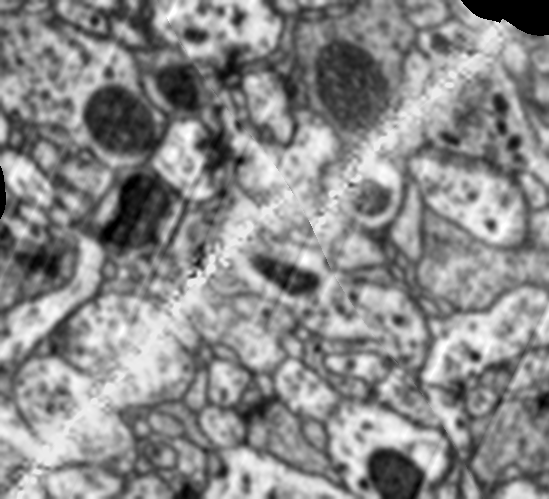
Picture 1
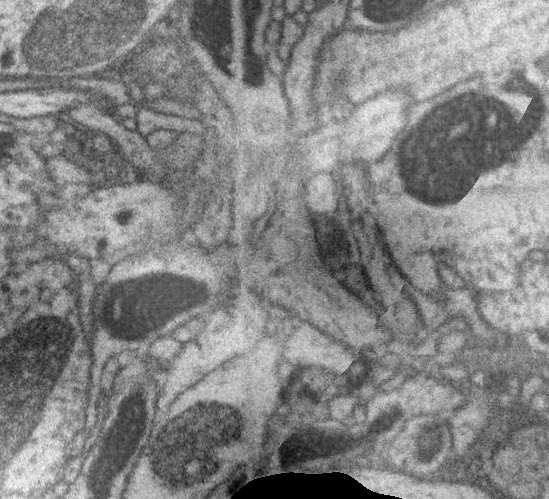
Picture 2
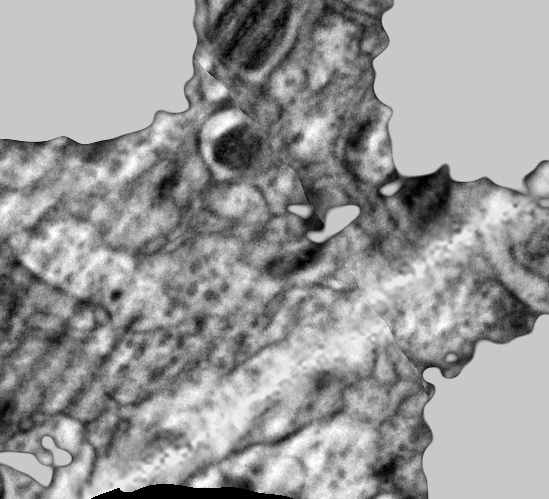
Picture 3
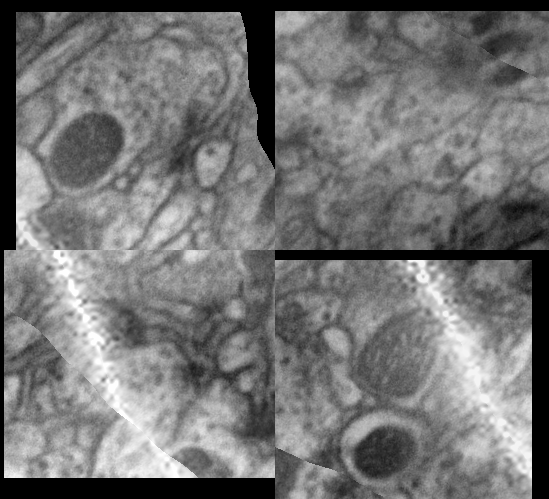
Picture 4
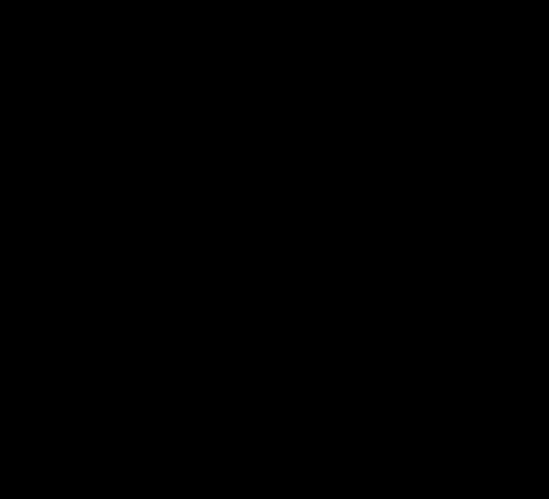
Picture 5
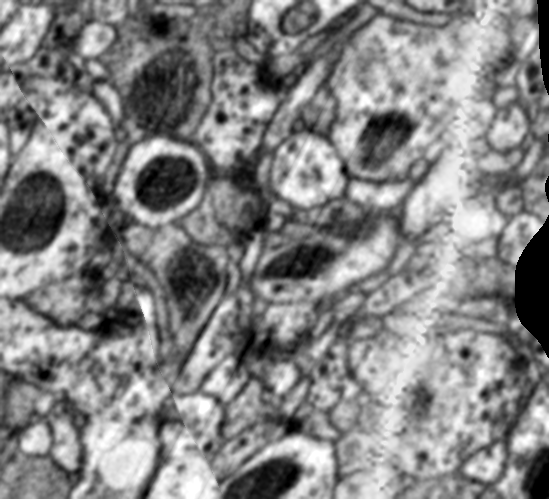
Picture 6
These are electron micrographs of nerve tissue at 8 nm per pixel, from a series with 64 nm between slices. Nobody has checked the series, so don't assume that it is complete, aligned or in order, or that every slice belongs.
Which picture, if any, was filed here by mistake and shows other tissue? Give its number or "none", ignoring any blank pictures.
2

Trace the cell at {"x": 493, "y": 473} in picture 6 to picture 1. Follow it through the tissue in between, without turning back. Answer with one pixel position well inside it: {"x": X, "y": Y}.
{"x": 91, "y": 486}

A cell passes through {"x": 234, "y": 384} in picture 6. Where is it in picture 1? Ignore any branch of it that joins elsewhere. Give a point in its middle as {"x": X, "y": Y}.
{"x": 305, "y": 397}

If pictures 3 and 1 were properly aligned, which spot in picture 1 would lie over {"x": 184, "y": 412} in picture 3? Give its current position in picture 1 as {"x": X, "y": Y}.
{"x": 374, "y": 430}

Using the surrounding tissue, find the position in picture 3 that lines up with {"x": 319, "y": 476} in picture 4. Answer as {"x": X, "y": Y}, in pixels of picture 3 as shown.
{"x": 151, "y": 143}

